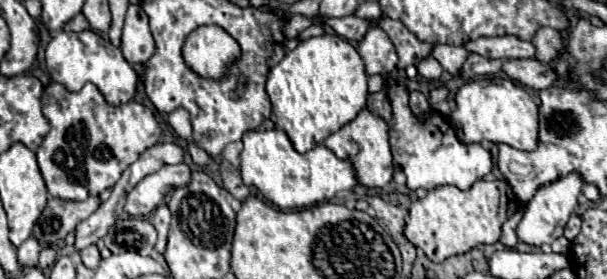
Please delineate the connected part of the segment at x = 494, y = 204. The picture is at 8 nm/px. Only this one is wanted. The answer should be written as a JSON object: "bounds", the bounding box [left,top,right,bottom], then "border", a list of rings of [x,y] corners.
{"bounds":[405,180,519,262],"border":[[[477,180],[469,190],[459,190],[455,186],[437,186],[433,190],[427,192],[427,196],[417,198],[411,206],[409,206],[409,222],[405,226],[405,236],[407,240],[415,246],[421,248],[425,252],[425,256],[433,262],[443,262],[449,256],[455,254],[465,254],[467,250],[479,246],[479,244],[495,244],[501,238],[501,224],[519,208],[517,198],[511,190],[511,186],[505,180]]]}

